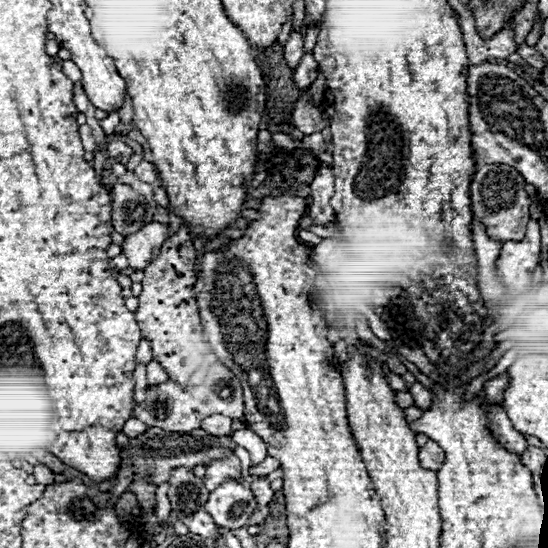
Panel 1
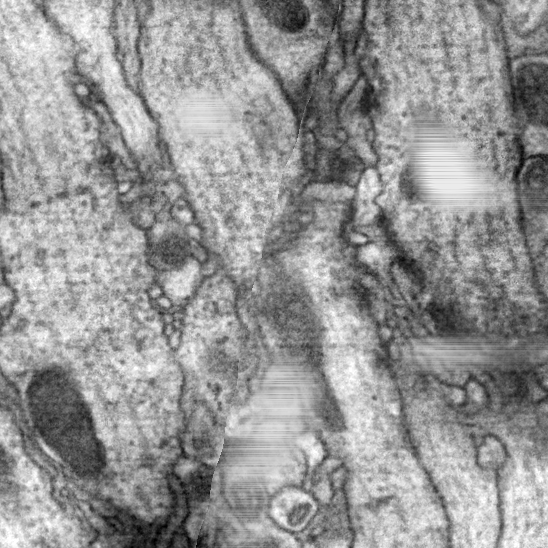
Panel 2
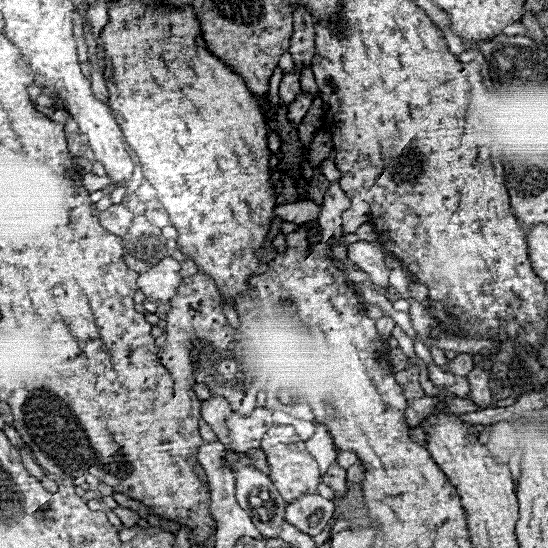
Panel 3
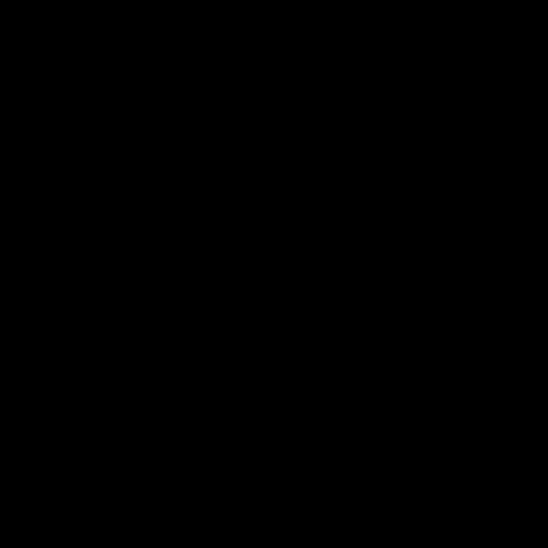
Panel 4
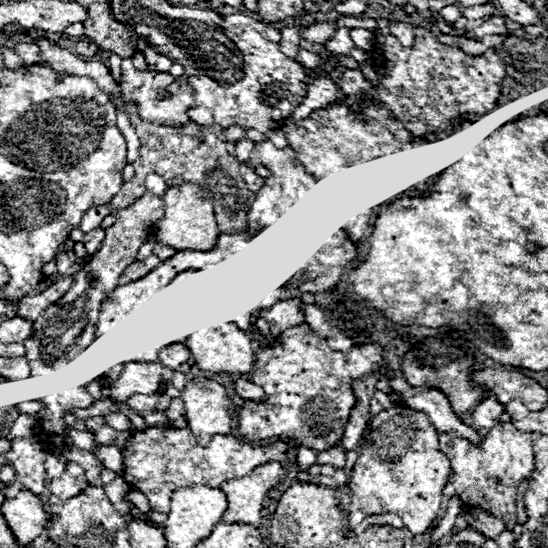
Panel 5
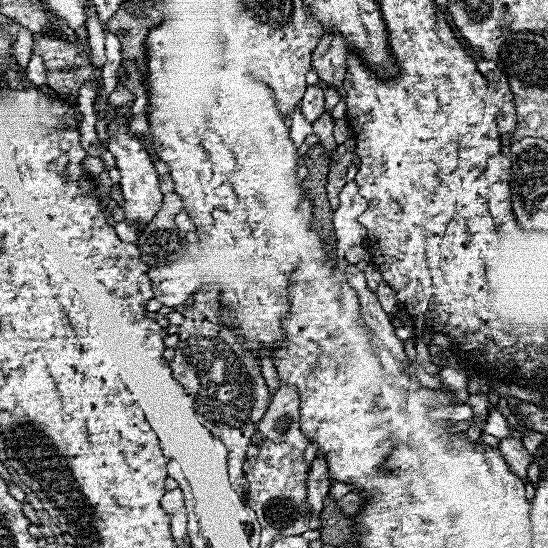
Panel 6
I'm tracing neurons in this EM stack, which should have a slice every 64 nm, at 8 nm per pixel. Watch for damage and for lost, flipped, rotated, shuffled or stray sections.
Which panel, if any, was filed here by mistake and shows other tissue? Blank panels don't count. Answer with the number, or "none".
5

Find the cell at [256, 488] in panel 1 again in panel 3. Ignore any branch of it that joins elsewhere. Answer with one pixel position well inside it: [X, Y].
[336, 476]

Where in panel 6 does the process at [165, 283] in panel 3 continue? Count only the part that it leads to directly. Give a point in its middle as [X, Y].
[174, 285]

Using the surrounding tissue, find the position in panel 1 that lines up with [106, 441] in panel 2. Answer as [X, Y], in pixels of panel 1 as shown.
[58, 399]

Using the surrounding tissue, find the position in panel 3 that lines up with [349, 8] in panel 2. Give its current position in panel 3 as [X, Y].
[299, 27]

